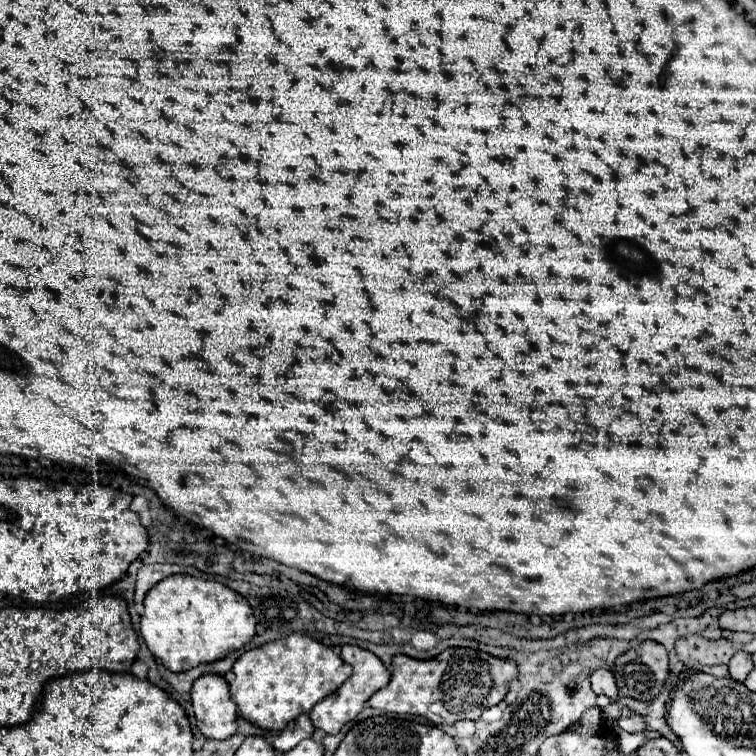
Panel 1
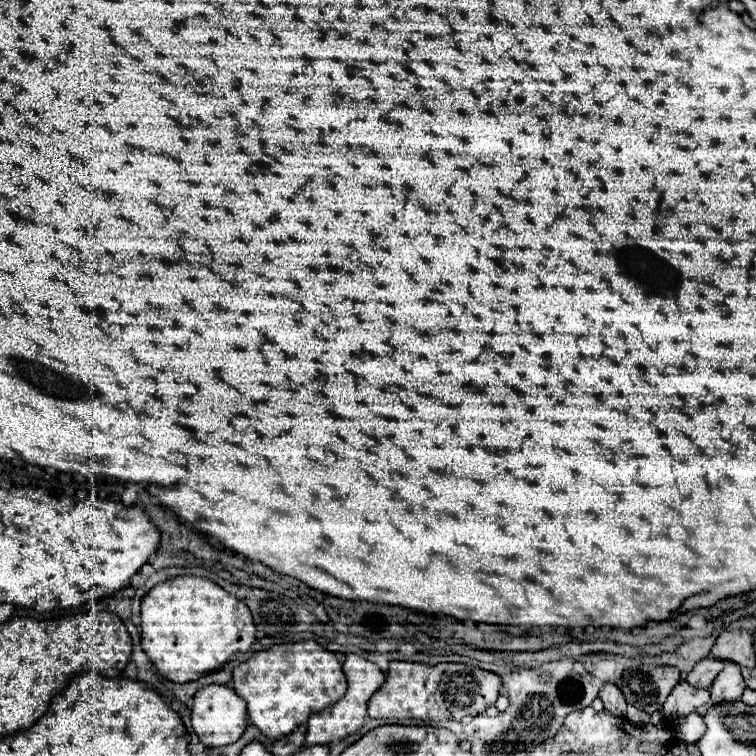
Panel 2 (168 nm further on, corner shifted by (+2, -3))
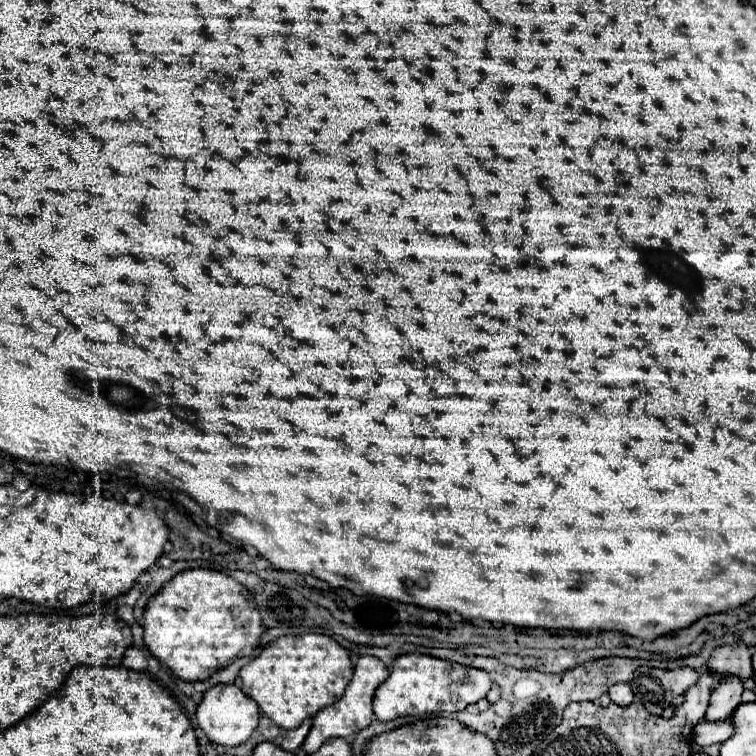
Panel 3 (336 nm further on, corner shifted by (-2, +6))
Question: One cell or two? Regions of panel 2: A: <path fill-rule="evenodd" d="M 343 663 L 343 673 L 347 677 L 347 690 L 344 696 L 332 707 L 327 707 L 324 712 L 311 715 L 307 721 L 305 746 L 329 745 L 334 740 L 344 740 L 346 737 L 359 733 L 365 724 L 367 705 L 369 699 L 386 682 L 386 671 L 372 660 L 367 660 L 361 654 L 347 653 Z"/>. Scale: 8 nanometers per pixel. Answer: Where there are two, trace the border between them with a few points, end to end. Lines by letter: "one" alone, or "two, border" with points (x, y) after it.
A: one

